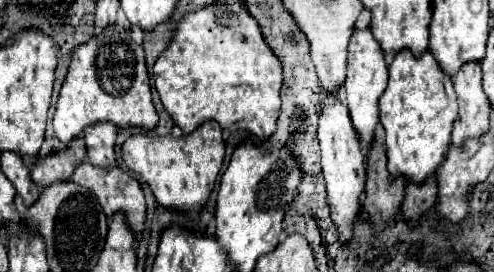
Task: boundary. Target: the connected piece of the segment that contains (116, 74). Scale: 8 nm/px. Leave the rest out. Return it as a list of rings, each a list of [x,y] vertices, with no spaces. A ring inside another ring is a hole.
[[[106,28],[74,48],[52,118],[54,132],[64,146],[68,146],[68,142],[86,126],[100,120],[120,128],[154,128],[158,124],[158,112],[152,104],[150,78],[144,62],[144,46],[136,44],[126,34],[128,32],[118,32],[116,28]]]

